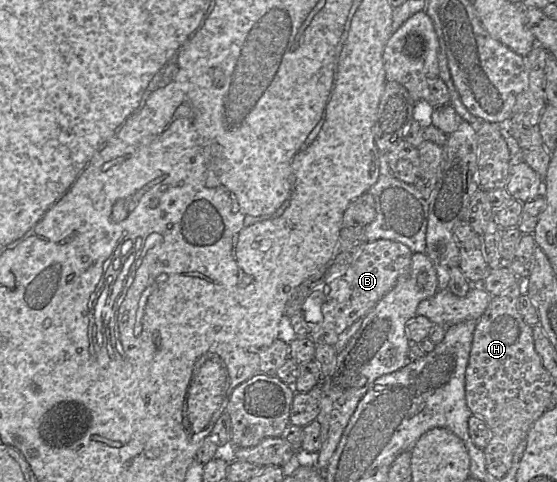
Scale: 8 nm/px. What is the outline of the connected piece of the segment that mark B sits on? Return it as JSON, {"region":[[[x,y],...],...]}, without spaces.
{"region":[[[386,239],[366,242],[354,253],[358,260],[348,266],[346,272],[329,285],[317,284],[308,294],[300,315],[309,328],[309,338],[314,344],[334,346],[341,333],[359,318],[363,318],[397,283],[399,277],[409,270],[413,252],[406,245]]]}

